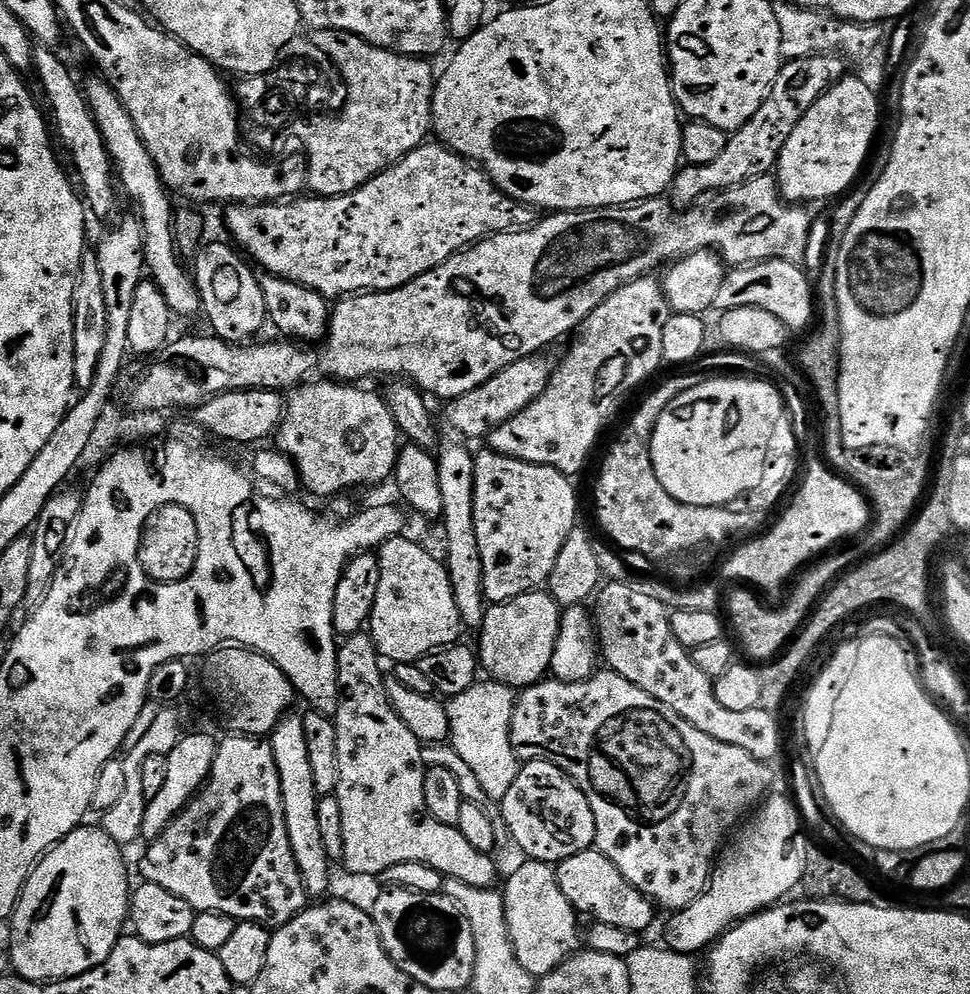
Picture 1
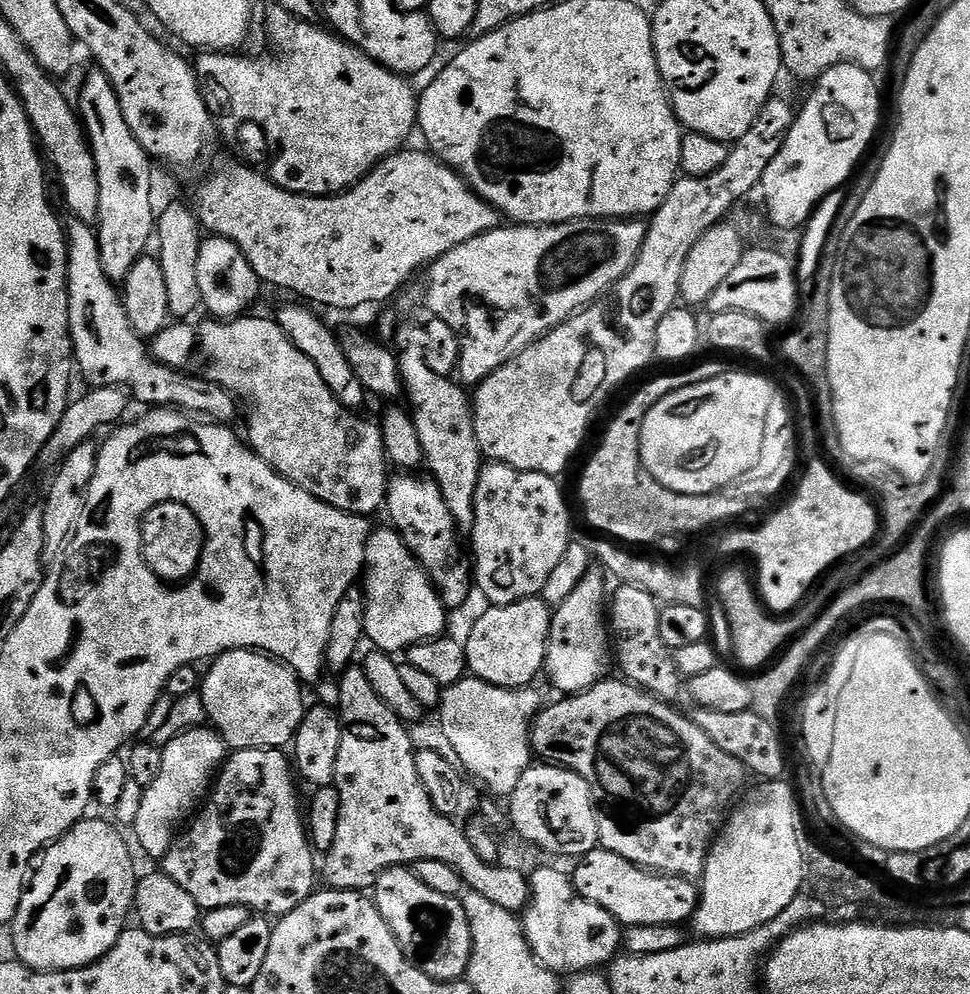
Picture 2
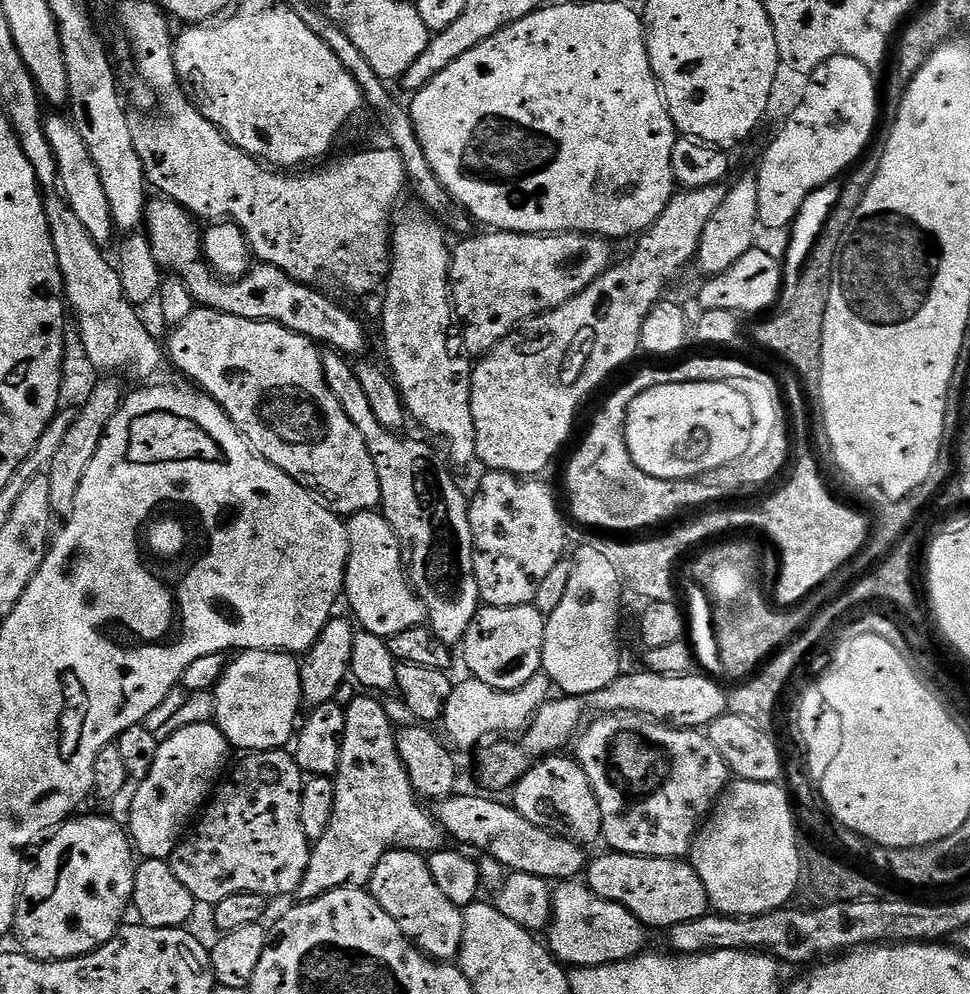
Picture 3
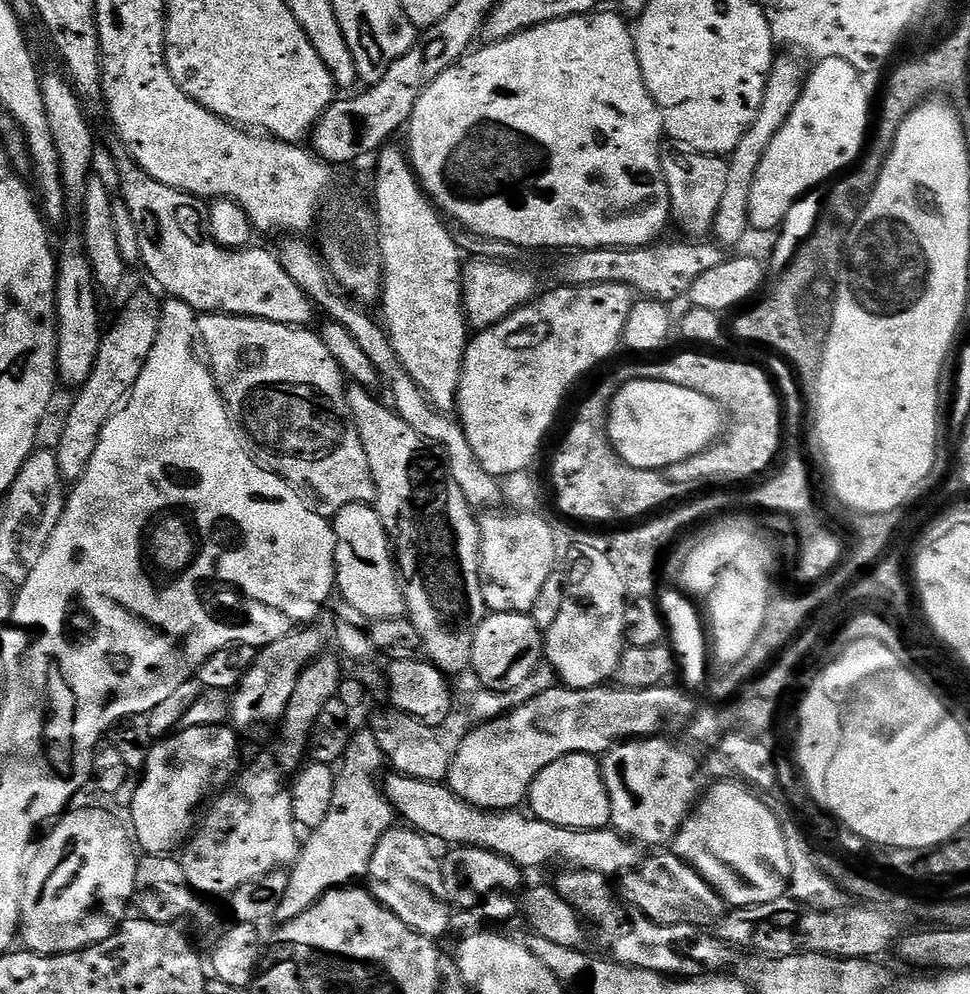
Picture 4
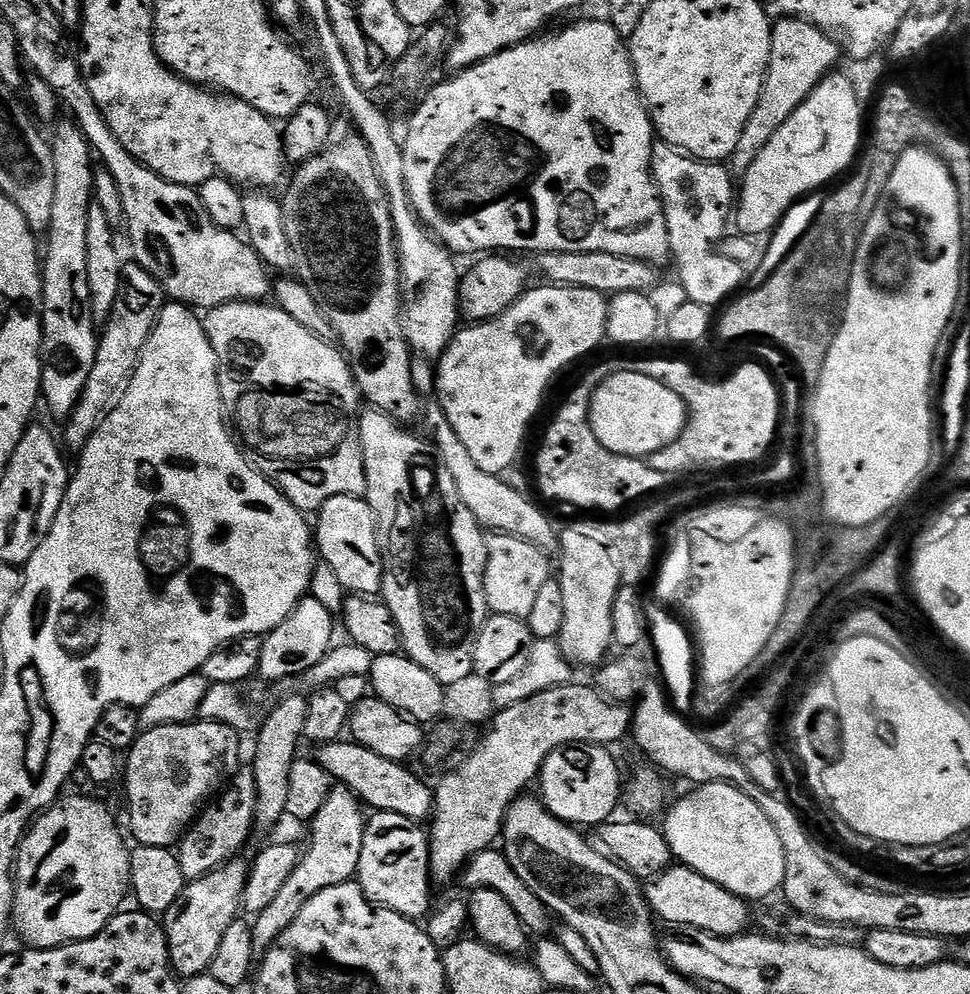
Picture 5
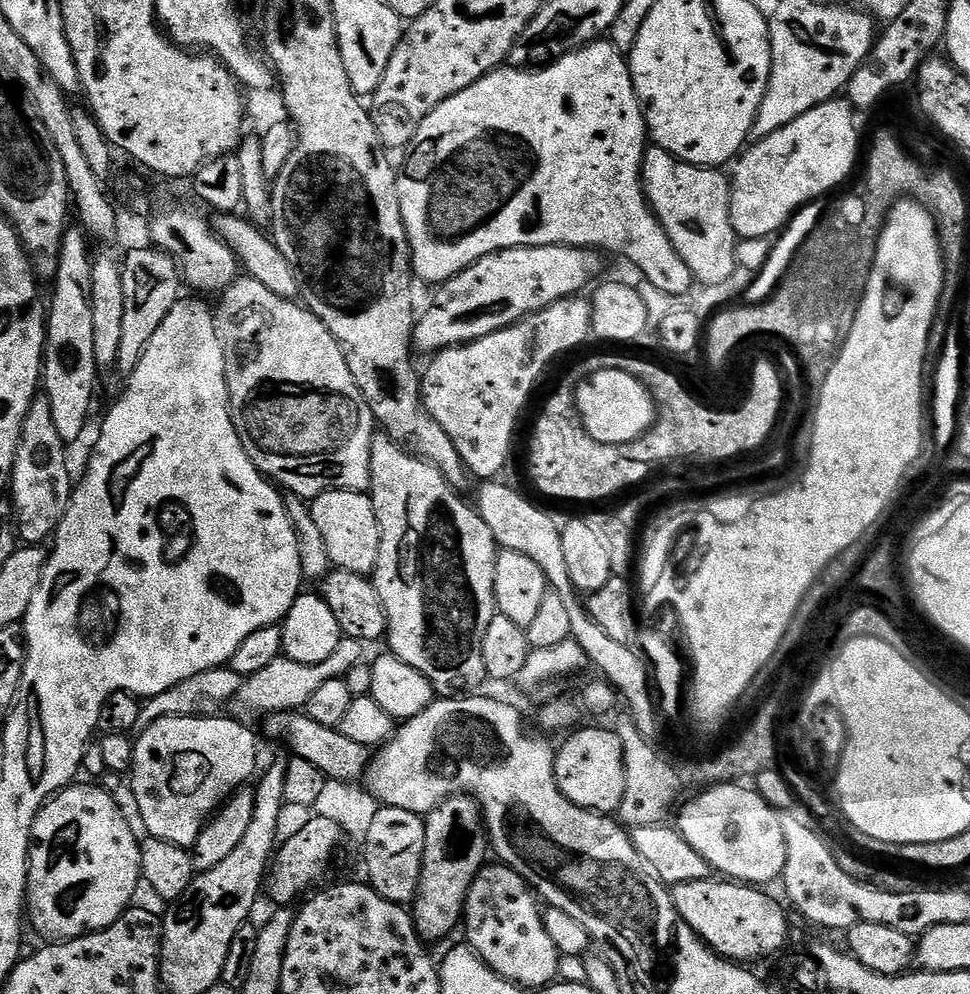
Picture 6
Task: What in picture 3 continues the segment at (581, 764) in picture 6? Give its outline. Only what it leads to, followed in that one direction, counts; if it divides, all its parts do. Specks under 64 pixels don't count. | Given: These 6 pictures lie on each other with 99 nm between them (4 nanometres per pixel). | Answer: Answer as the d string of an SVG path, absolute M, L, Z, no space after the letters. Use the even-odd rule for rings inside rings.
M553 754L533 764L514 786L512 794L511 803L516 812L526 818L526 822L534 822L534 826L545 828L548 832L557 832L559 836L581 846L589 846L601 839L604 827L598 798L590 786L590 778L586 778L575 758L568 757L567 760L564 754Z

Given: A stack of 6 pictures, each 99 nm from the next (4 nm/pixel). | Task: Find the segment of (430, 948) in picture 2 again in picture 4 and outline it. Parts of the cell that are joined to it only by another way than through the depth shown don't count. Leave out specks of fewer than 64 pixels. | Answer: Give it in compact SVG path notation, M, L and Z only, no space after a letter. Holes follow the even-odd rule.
M394 826L382 834L374 850L374 858L370 858L366 884L376 901L385 904L394 915L402 918L406 926L423 936L441 938L452 924L454 908L448 903L440 860L432 853L431 846L425 837L411 827Z

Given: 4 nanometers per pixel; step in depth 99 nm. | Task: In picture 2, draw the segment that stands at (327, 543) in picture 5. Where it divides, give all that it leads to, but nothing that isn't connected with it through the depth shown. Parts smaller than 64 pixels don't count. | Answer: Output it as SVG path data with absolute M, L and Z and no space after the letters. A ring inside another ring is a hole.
M391 526L377 527L370 534L366 542L364 555L364 570L362 573L362 591L364 594L364 635L367 643L372 643L373 649L389 654L407 653L410 646L423 640L435 640L436 637L445 635L448 624L449 609L440 601L440 595L432 580L422 567L416 556L408 549L400 533Z

